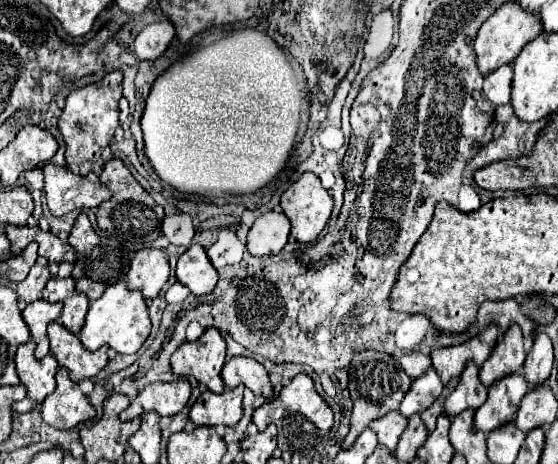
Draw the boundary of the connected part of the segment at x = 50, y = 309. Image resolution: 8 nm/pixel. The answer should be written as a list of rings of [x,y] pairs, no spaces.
[[[34,301],[28,303],[26,309],[22,311],[22,317],[26,321],[26,325],[30,327],[32,339],[36,341],[36,357],[46,357],[48,355],[48,335],[46,335],[46,327],[48,323],[56,321],[62,313],[62,305],[60,303],[48,303],[48,301]]]

